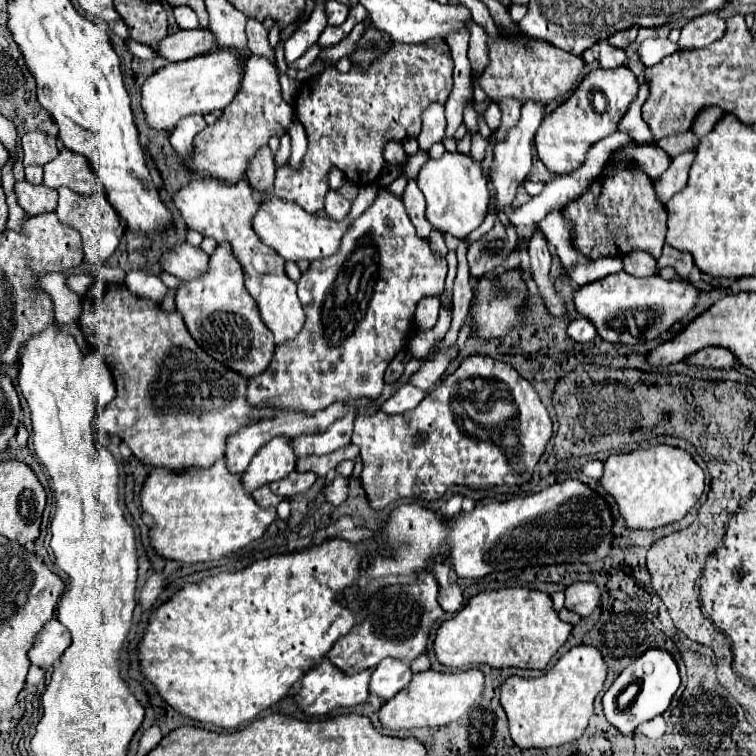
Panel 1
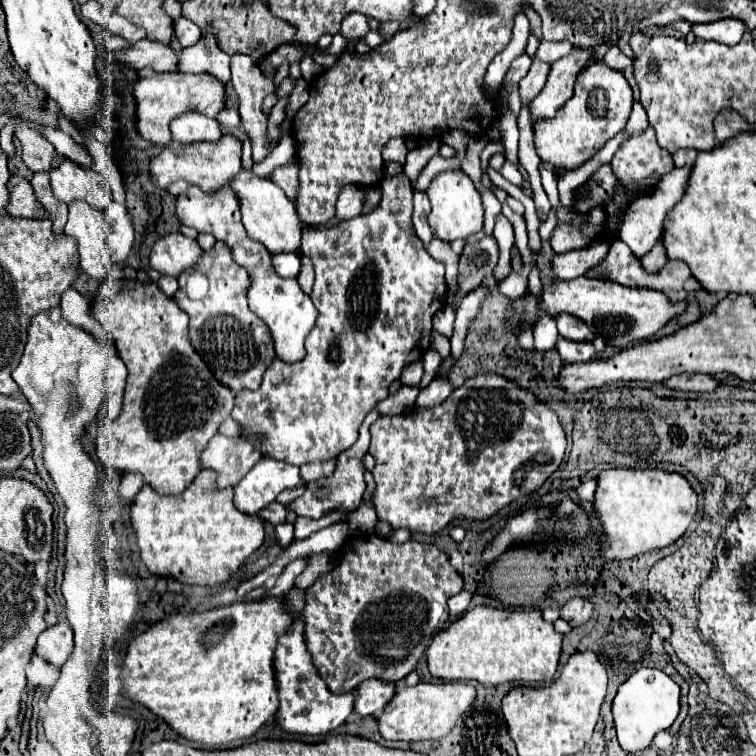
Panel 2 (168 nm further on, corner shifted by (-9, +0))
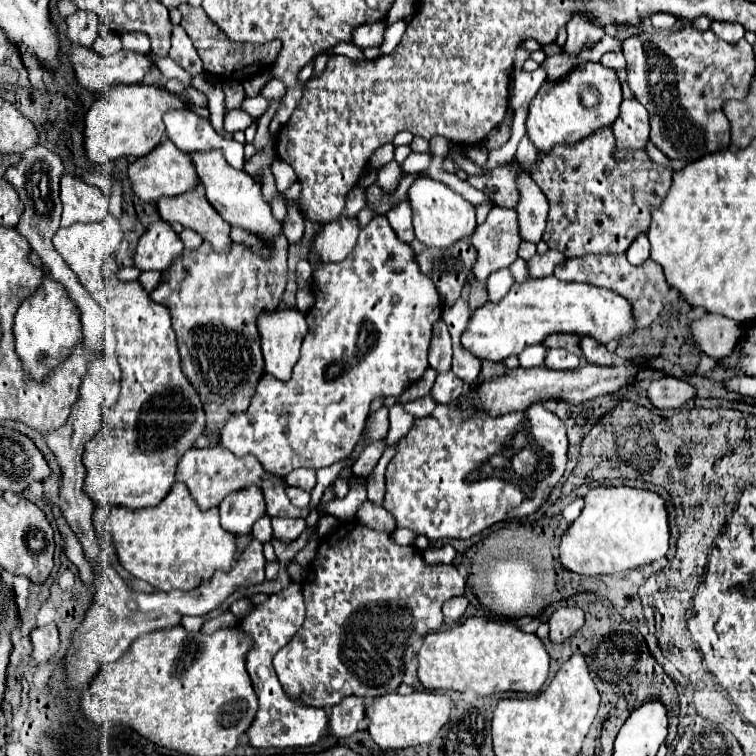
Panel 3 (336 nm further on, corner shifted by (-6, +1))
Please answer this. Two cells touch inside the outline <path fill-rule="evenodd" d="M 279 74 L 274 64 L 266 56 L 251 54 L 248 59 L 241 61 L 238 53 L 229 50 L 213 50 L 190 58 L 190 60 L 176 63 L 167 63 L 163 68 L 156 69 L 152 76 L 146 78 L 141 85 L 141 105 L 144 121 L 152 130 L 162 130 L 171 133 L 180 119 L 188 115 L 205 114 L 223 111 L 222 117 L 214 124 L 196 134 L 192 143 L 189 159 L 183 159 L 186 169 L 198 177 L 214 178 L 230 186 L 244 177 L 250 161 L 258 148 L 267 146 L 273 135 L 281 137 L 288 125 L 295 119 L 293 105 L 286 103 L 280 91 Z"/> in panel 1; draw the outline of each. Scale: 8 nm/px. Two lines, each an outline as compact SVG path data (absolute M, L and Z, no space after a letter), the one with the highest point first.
M213 50L190 60L167 63L156 69L141 85L141 105L144 121L152 130L171 133L180 119L188 115L223 111L232 103L239 90L244 73L244 62L238 53L229 50Z
M251 54L245 59L243 79L236 97L214 125L207 125L196 134L189 159L182 160L186 169L198 177L214 178L228 186L242 180L256 150L267 146L273 135L281 137L295 119L293 105L283 99L278 76L277 69L266 56Z

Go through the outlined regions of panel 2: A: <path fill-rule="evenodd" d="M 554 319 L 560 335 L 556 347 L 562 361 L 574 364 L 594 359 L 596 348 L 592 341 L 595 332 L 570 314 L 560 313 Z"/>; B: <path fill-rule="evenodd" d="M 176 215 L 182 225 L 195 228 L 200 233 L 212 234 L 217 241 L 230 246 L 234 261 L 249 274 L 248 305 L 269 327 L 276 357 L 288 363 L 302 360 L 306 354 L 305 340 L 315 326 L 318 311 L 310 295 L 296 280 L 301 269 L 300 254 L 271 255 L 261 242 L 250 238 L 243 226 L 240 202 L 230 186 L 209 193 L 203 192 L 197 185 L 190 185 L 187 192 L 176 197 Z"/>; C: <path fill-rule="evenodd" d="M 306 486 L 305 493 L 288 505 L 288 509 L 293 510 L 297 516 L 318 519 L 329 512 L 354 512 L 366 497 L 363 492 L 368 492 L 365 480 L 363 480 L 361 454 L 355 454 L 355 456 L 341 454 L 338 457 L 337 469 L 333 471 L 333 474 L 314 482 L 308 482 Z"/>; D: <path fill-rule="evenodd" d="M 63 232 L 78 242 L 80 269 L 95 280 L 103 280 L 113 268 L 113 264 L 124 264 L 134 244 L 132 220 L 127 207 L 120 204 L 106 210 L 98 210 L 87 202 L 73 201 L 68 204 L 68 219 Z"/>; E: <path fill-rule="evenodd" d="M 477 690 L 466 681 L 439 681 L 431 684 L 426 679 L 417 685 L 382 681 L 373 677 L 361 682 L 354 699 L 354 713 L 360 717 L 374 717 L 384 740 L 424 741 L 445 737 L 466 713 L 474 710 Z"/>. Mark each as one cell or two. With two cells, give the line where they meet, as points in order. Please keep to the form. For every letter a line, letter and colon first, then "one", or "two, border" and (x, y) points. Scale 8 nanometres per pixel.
A: two, border (560, 337), (567, 337), (574, 341), (591, 341)
B: two, border (273, 255), (272, 266), (274, 270), (282, 277), (295, 278)
C: one
D: one
E: two, border (399, 684), (391, 700), (377, 718)

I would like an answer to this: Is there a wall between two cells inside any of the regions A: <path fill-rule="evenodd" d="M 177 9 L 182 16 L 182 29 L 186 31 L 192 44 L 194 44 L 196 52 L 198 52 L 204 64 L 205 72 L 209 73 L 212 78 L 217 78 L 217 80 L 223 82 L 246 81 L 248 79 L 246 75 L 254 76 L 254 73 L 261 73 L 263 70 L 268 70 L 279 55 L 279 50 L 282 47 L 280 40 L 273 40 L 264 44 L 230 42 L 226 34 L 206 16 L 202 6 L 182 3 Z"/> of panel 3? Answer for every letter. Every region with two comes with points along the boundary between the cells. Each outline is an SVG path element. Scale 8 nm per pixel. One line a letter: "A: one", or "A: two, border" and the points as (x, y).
A: one

